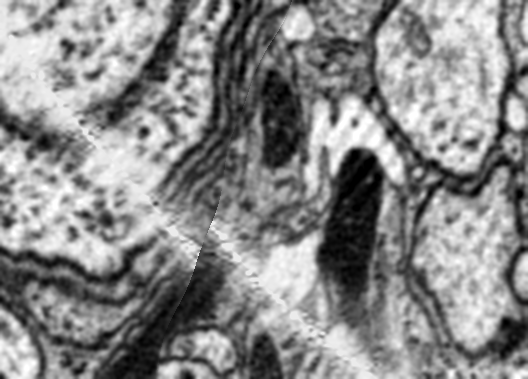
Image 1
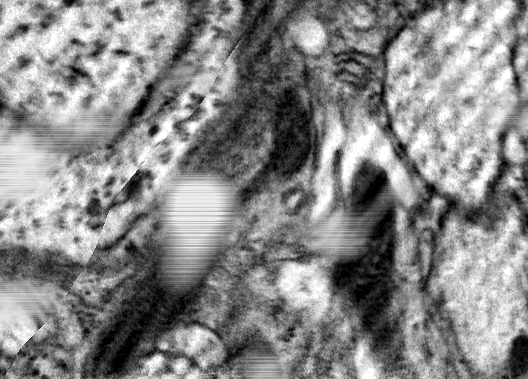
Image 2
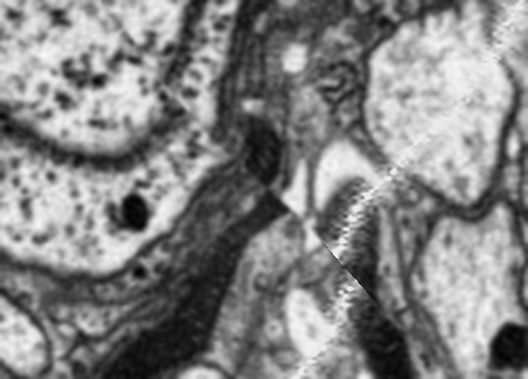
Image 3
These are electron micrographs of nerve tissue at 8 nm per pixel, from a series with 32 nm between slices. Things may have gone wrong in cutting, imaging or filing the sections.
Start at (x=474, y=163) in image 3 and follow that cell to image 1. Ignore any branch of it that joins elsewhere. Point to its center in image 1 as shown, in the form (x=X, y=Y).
(x=440, y=59)

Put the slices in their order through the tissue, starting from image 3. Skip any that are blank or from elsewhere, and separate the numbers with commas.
3, 2, 1

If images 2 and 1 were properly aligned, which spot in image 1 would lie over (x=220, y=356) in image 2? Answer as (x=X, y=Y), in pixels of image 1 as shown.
(x=236, y=365)

